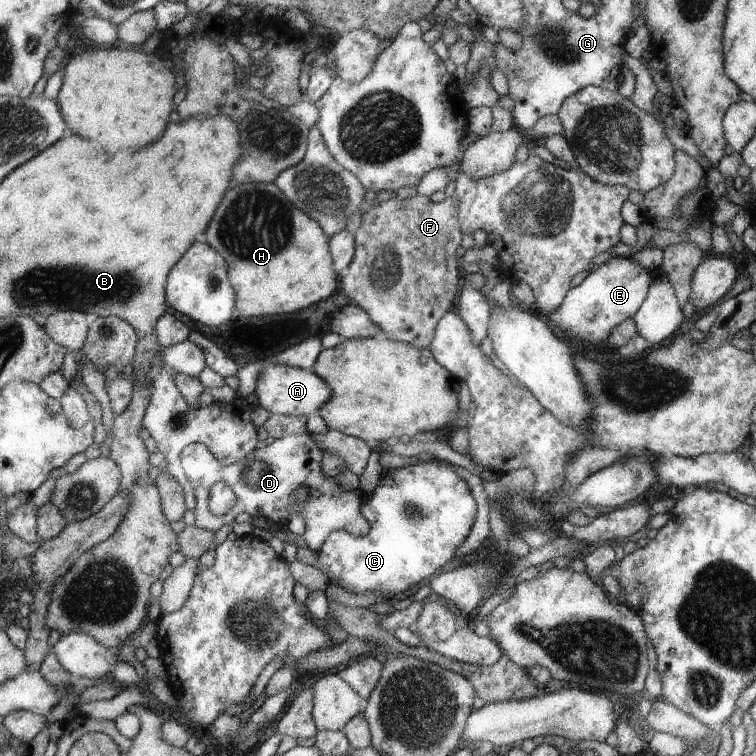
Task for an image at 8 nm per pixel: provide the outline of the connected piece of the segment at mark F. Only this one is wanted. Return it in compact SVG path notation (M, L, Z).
M418 194L404 200L397 197L383 202L374 200L372 204L371 210L363 215L362 226L354 234L355 258L340 279L341 288L348 298L344 302L362 308L379 326L382 335L417 349L428 349L438 320L452 308L454 296L460 290L456 250L462 248L462 230L458 199L446 197L436 203L431 197Z

